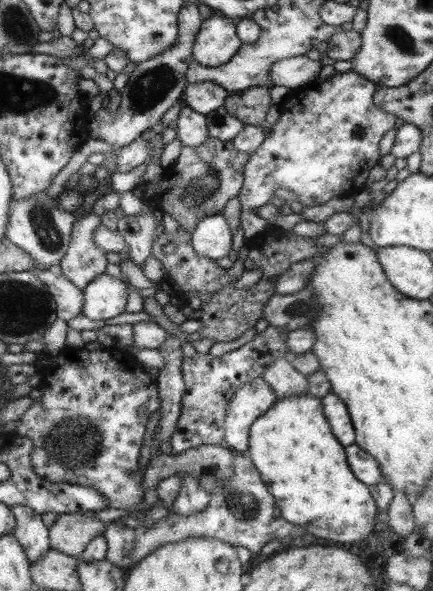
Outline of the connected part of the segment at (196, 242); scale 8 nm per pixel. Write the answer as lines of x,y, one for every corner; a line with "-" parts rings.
222,214
206,216
191,233
190,243
197,255
218,260
232,251
233,234

